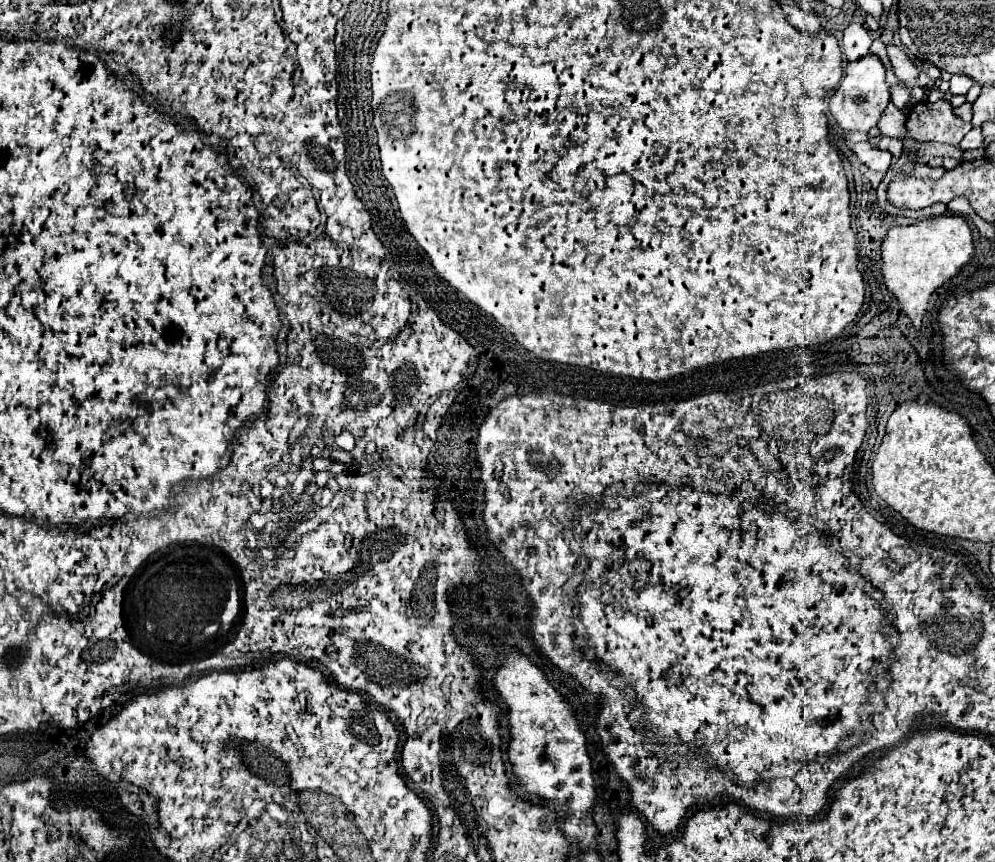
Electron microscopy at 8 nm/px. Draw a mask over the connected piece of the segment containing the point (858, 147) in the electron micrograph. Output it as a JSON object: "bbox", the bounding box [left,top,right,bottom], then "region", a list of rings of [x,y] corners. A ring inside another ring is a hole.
{"bbox":[852,142,892,172],"region":[[[862,142],[862,144],[854,144],[852,146],[854,154],[858,156],[860,162],[864,162],[868,168],[872,170],[880,170],[880,172],[886,172],[892,164],[892,154],[886,152],[886,150],[878,150],[874,148],[870,142]]]}

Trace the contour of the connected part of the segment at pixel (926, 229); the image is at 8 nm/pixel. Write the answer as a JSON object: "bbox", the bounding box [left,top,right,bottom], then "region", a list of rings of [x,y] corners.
{"bbox":[882,216,974,328],"region":[[[962,216],[926,218],[910,228],[890,228],[882,242],[884,282],[894,292],[902,310],[908,306],[906,316],[920,328],[928,298],[952,276],[956,276],[974,258],[974,240],[968,222]]]}

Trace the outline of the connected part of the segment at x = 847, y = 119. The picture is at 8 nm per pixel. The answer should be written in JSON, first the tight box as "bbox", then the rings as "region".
{"bbox":[830,54,890,132],"region":[[[868,54],[856,62],[848,62],[844,70],[844,78],[836,90],[836,94],[830,98],[830,114],[838,120],[838,124],[848,132],[868,132],[874,128],[886,106],[890,104],[890,92],[886,84],[886,70],[878,56]]]}

